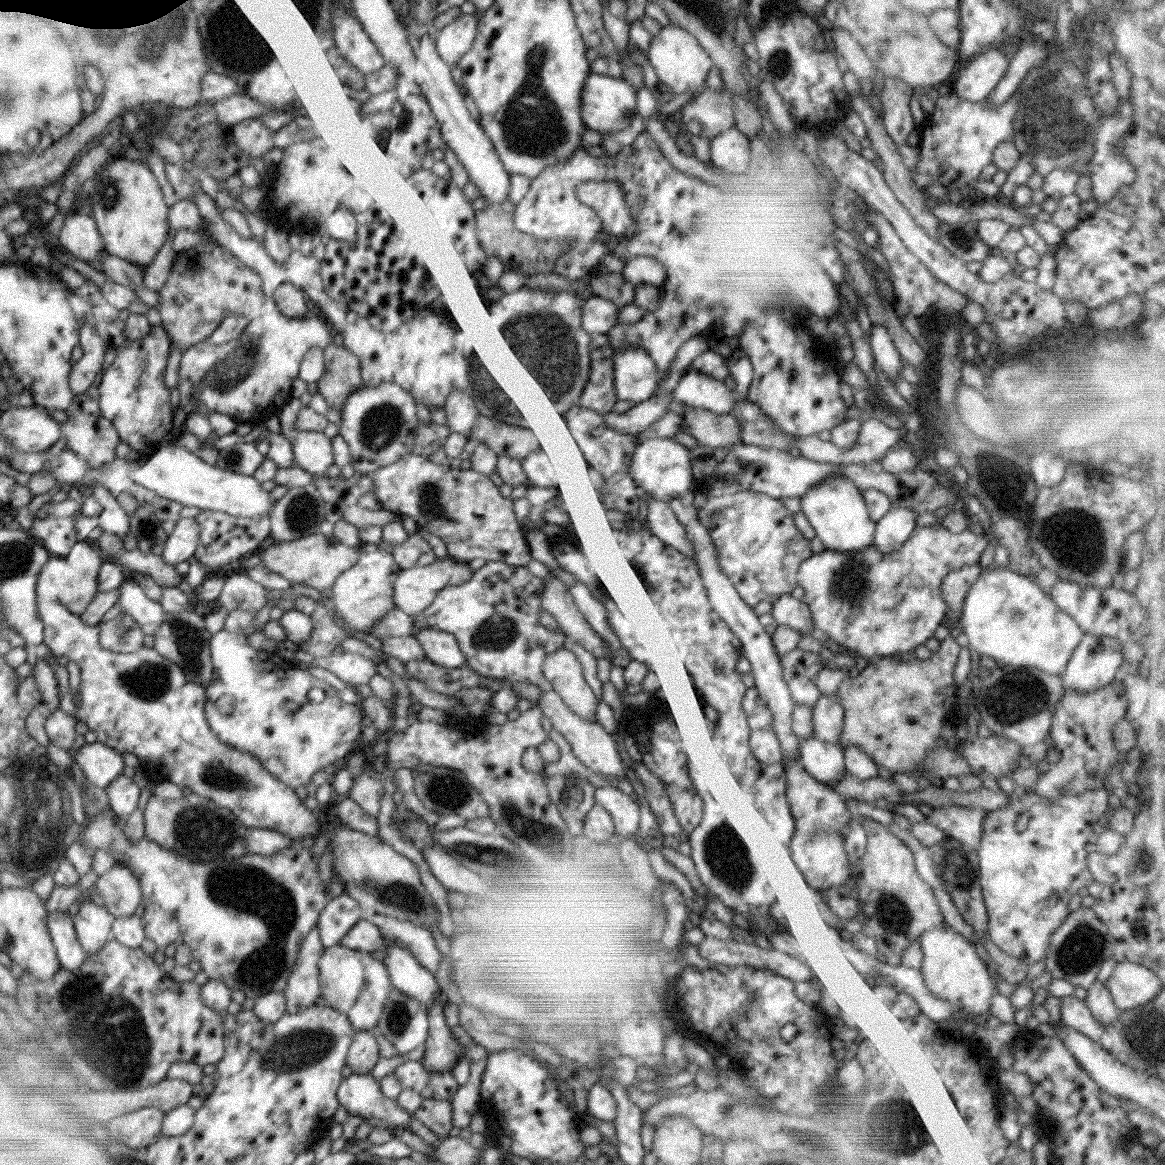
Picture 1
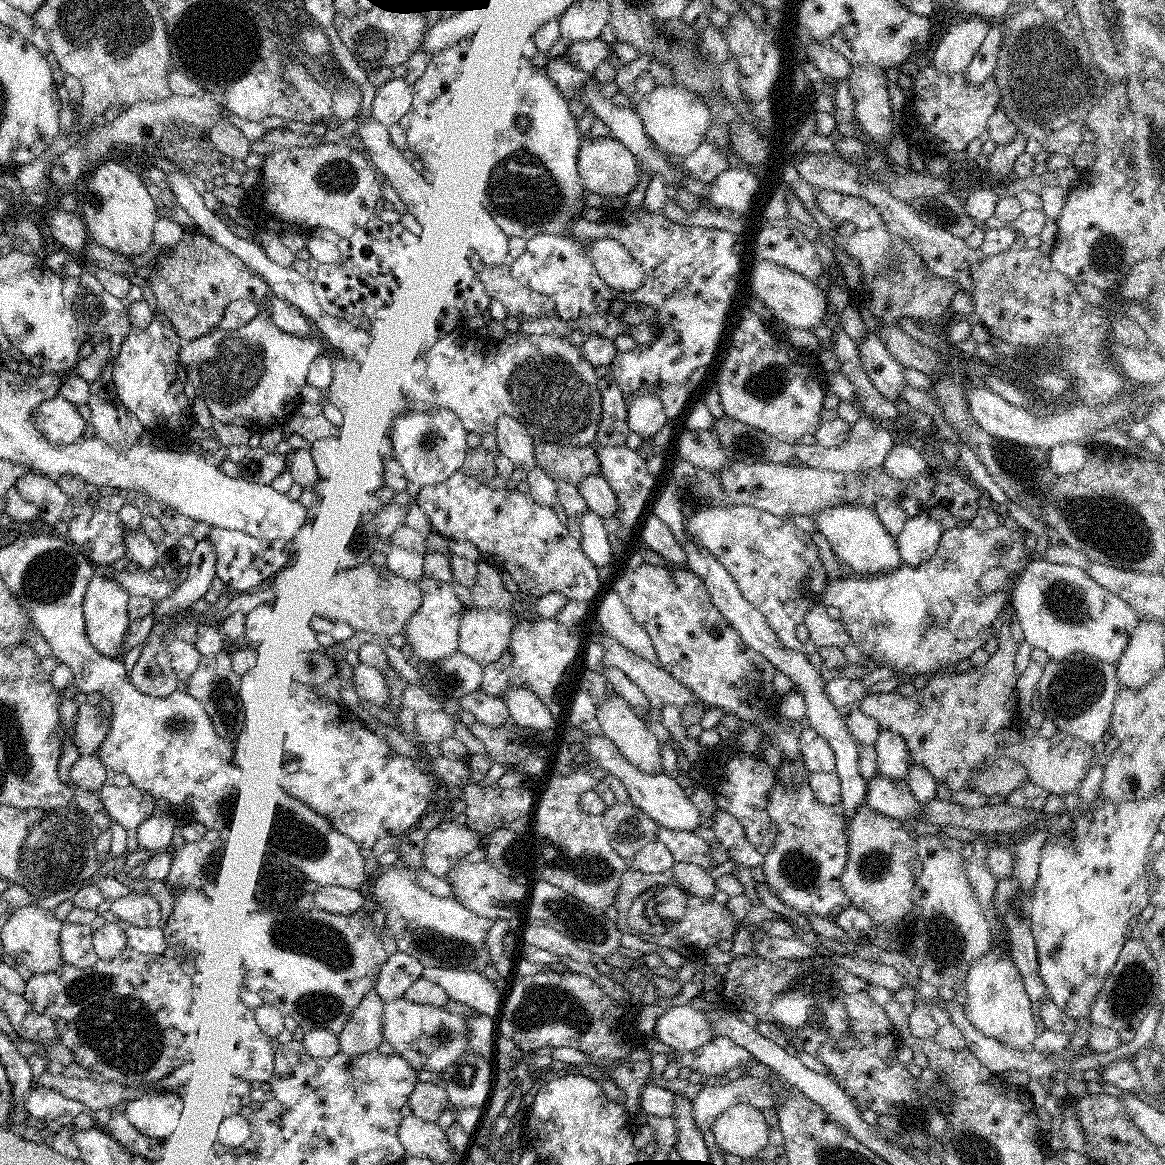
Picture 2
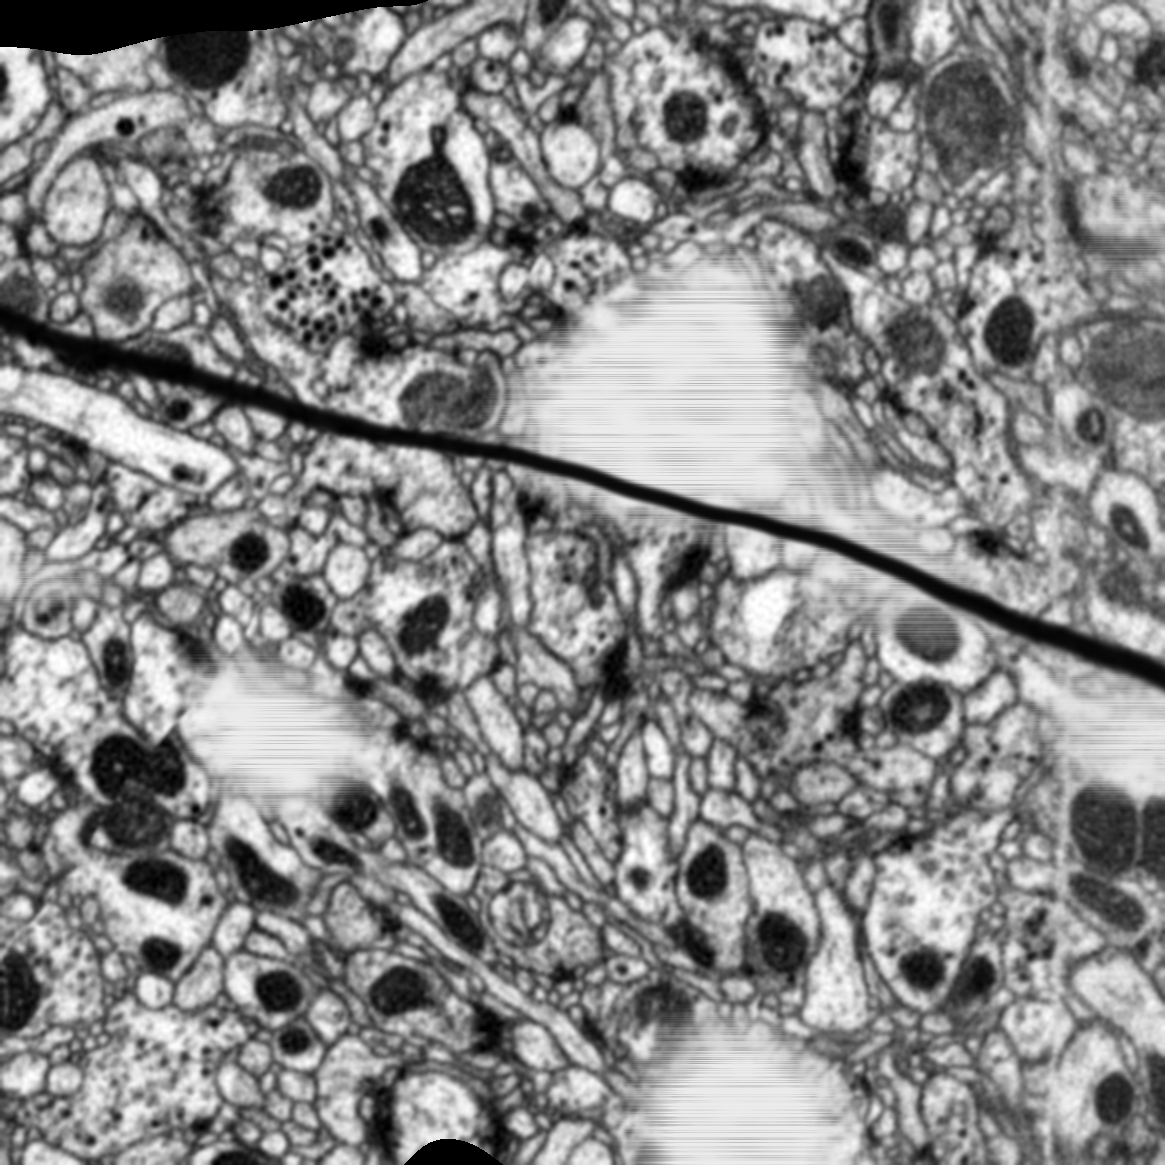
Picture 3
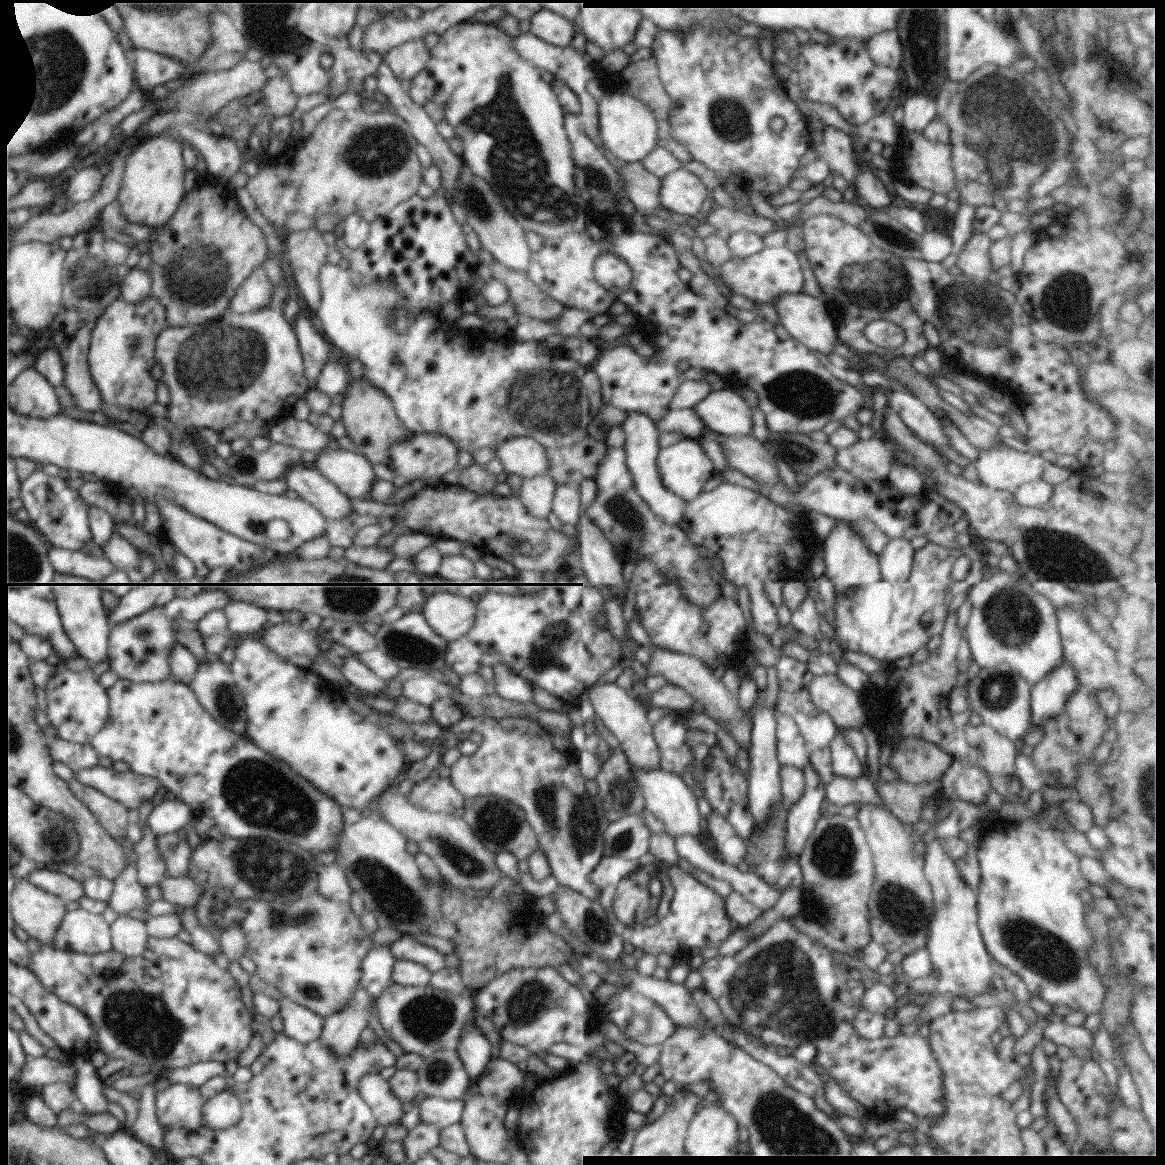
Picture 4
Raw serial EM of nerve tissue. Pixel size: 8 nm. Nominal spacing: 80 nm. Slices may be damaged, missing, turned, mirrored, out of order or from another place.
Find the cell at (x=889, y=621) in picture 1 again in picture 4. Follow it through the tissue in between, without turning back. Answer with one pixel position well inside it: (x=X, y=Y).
(x=888, y=616)

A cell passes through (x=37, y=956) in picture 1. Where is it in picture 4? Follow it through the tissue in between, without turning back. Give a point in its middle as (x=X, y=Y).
(x=38, y=914)

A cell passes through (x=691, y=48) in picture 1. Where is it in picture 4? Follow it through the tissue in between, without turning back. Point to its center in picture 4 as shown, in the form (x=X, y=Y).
(x=628, y=127)

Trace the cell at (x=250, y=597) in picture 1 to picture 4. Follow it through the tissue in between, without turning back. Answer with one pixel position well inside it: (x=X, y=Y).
(x=246, y=617)

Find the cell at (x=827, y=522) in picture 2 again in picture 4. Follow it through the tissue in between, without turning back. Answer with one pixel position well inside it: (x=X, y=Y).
(x=851, y=568)

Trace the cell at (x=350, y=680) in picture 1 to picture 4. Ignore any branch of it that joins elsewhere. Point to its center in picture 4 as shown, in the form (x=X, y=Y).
(x=424, y=690)

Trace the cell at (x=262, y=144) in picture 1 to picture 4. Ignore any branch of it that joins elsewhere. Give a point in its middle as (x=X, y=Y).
(x=279, y=93)

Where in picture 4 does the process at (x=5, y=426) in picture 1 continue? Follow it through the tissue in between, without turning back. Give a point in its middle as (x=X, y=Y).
(x=31, y=395)

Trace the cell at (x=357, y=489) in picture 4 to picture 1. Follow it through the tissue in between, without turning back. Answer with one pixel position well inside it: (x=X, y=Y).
(x=314, y=452)

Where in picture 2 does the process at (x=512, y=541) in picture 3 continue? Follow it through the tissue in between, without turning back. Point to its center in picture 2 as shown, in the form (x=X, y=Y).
(x=614, y=617)

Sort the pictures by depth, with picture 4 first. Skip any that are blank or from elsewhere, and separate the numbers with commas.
4, 3, 2, 1

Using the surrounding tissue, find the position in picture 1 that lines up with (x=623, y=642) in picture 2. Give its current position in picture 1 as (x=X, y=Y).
(x=580, y=610)

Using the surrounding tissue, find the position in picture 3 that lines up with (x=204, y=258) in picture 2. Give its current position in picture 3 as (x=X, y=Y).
(x=147, y=257)

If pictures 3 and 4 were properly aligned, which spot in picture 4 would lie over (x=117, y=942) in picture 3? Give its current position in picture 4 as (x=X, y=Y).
(x=259, y=978)

